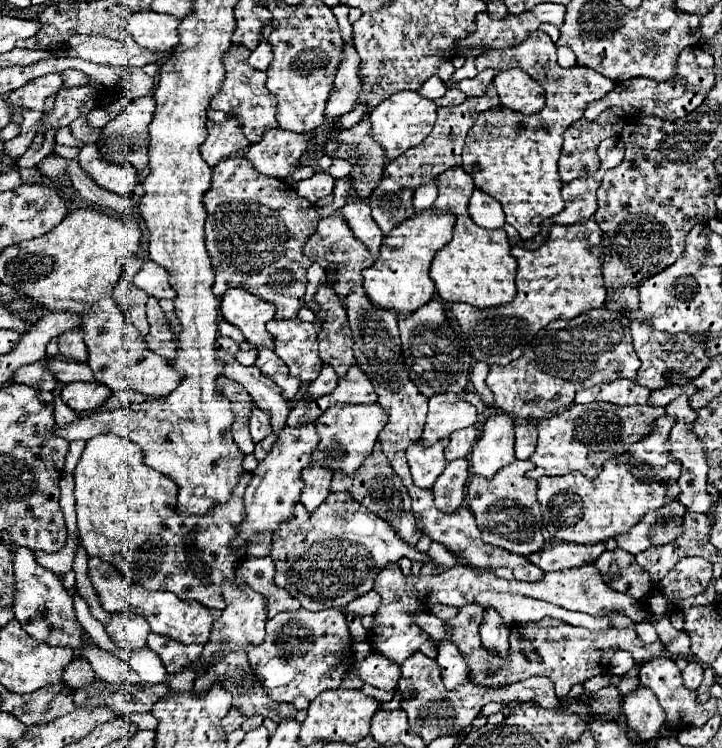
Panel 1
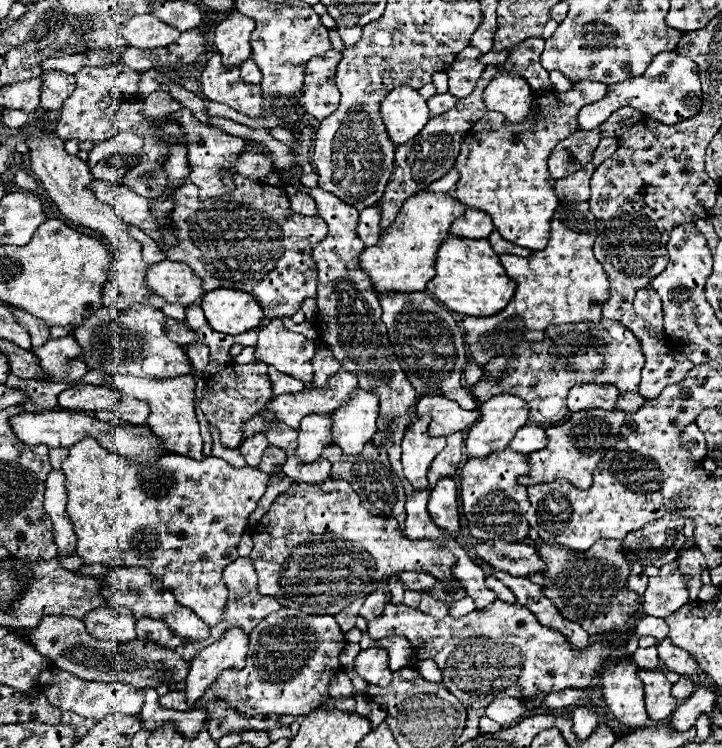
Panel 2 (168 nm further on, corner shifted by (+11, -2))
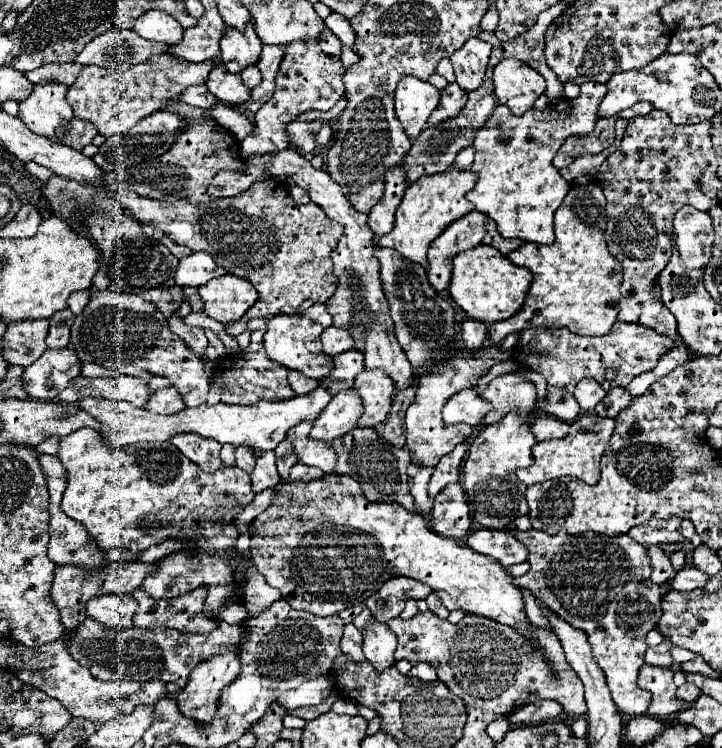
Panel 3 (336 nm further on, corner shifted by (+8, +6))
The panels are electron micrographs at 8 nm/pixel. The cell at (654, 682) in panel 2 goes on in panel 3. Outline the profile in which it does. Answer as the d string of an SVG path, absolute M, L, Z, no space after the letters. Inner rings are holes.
M643 664L637 684L643 690L651 692L651 696L653 696L653 702L647 710L647 714L653 718L663 718L663 716L669 716L669 714L675 714L675 712L681 712L687 708L687 704L675 696L677 686L673 684L671 668Z

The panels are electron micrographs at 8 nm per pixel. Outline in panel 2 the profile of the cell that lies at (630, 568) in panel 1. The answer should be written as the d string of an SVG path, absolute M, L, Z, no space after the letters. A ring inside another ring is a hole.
M630 562L630 576L628 576L628 590L636 592L638 596L644 594L648 586L648 576L644 574L644 566L636 564L636 562Z

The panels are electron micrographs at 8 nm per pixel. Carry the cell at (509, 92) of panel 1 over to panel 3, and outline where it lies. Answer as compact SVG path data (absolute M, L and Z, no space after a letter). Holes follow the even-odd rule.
M503 60L495 66L493 74L495 94L499 104L513 110L515 116L523 116L533 108L535 100L545 92L545 78L521 60Z

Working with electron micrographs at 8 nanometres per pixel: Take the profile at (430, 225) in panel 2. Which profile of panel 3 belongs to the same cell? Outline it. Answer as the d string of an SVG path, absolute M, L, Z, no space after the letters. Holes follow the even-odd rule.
M451 166L451 170L445 170L443 174L419 178L419 182L413 182L405 194L403 202L397 208L395 214L395 226L389 234L379 238L379 246L391 246L395 248L403 258L411 262L419 262L427 266L427 248L429 244L455 220L467 216L473 212L471 202L465 198L467 190L475 186L475 172L471 170L457 170Z

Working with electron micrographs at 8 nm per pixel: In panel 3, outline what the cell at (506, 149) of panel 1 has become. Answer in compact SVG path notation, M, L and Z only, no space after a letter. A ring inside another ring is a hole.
M585 82L581 94L575 100L553 100L547 110L527 110L523 116L515 116L507 106L497 106L473 140L477 150L471 166L477 172L477 184L467 192L467 200L473 202L477 212L483 212L497 224L503 238L519 238L523 242L553 244L553 214L569 192L569 182L563 180L553 166L553 158L561 148L561 142L575 134L587 134L599 120L599 102L605 98L607 86Z

